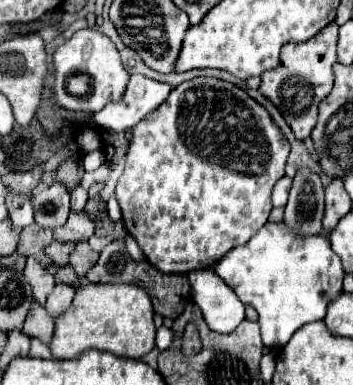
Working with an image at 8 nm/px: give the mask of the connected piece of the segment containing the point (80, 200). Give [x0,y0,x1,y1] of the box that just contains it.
[71,186,87,212]

